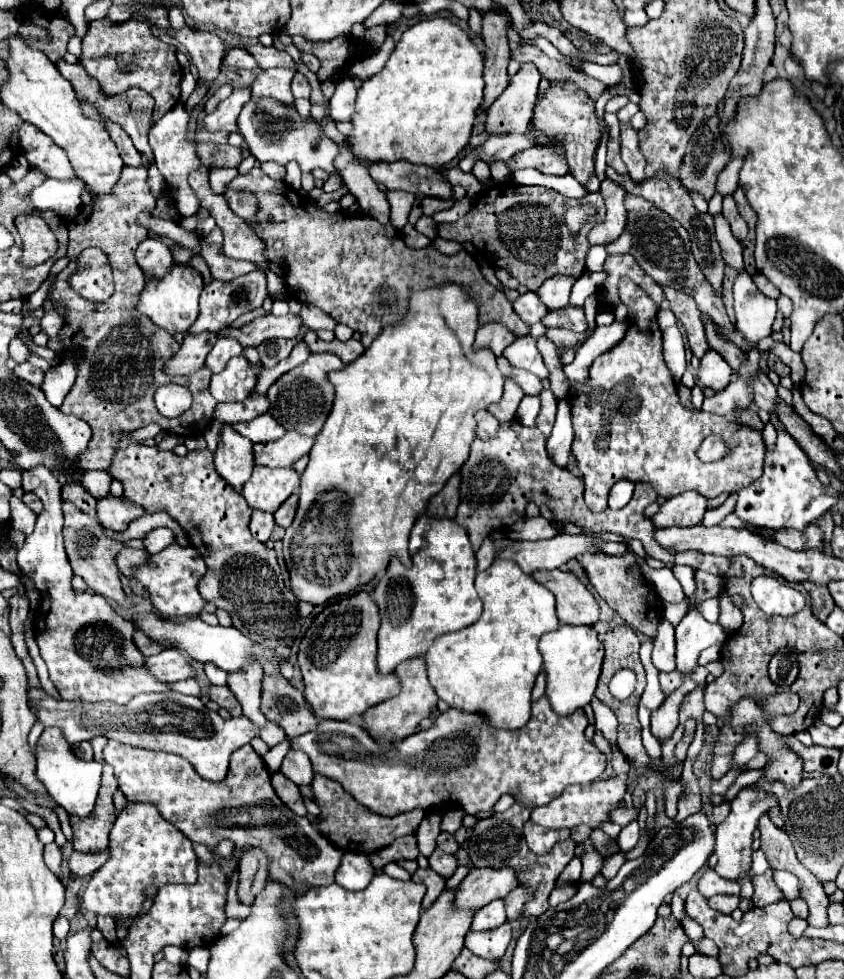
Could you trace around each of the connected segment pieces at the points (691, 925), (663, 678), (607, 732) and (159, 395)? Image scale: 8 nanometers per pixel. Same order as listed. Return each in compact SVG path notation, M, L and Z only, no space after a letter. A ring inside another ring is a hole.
M686 913L684 915L684 919L682 919L682 927L686 929L686 933L688 933L688 937L690 937L690 943L696 943L700 937L702 937L702 929L700 929L700 925Z
M677 669L670 673L661 672L659 682L662 693L664 693L664 695L672 693L672 691L680 685L680 677L682 677L682 675Z
M596 699L590 705L592 705L594 715L596 715L596 729L604 733L604 737L612 743L614 751L620 751L617 746L617 718L612 717L612 711L606 705L600 705Z
M162 385L156 389L154 395L155 405L159 413L168 418L180 417L186 409L190 409L192 395L182 385Z

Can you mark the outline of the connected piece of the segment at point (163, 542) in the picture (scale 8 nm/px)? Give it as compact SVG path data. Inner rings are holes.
M160 527L160 529L154 529L152 533L148 533L142 543L144 543L144 549L148 553L160 553L162 549L166 549L170 543L174 541L174 533L166 527Z

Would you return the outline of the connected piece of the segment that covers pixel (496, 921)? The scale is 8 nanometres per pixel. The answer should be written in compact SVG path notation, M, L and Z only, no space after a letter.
M496 899L492 903L488 903L484 909L480 909L474 915L474 921L470 925L470 931L488 931L488 929L496 929L498 925L502 925L506 921L506 913L504 913L504 901Z

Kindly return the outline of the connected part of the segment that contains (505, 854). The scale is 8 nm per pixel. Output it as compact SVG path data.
M514 803L508 811L490 815L490 817L478 821L472 829L472 835L470 835L472 843L468 843L466 851L468 851L472 867L492 867L492 869L510 867L510 869L514 869L516 877L518 877L518 885L534 889L534 899L530 899L524 905L522 915L524 917L540 917L548 909L548 895L554 889L556 877L574 859L576 843L572 839L560 841L558 845L554 845L554 849L548 855L534 855L532 851L524 851L522 827L528 819L530 819L530 809L524 809L520 803Z

